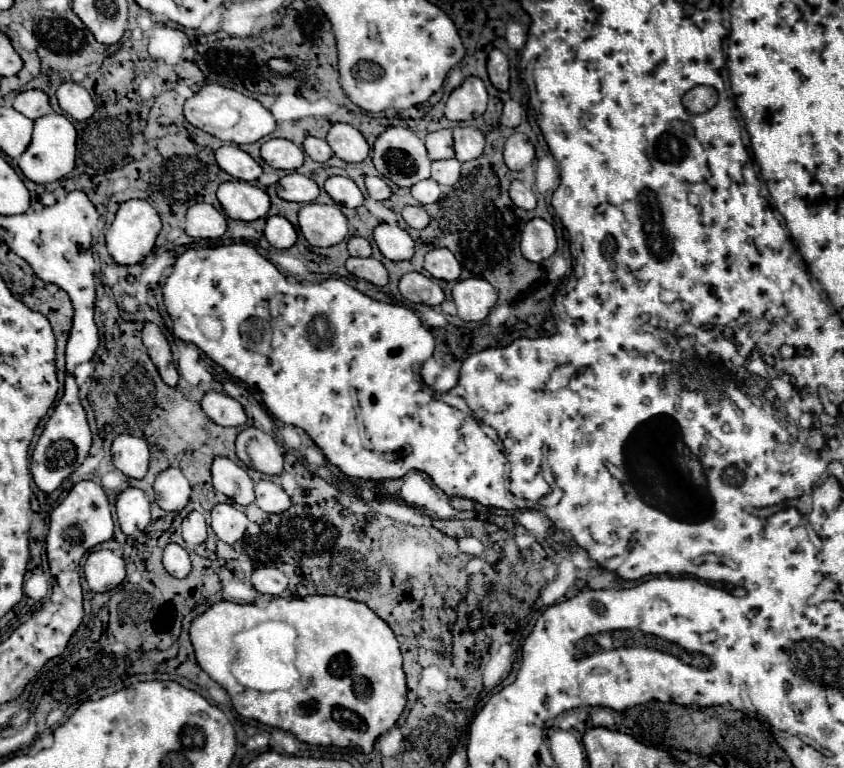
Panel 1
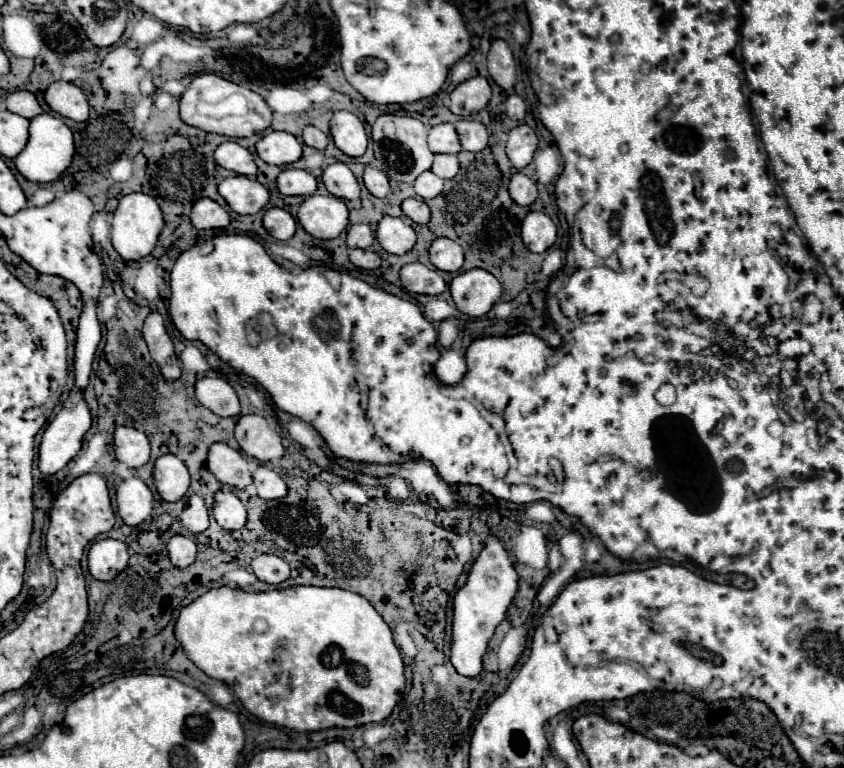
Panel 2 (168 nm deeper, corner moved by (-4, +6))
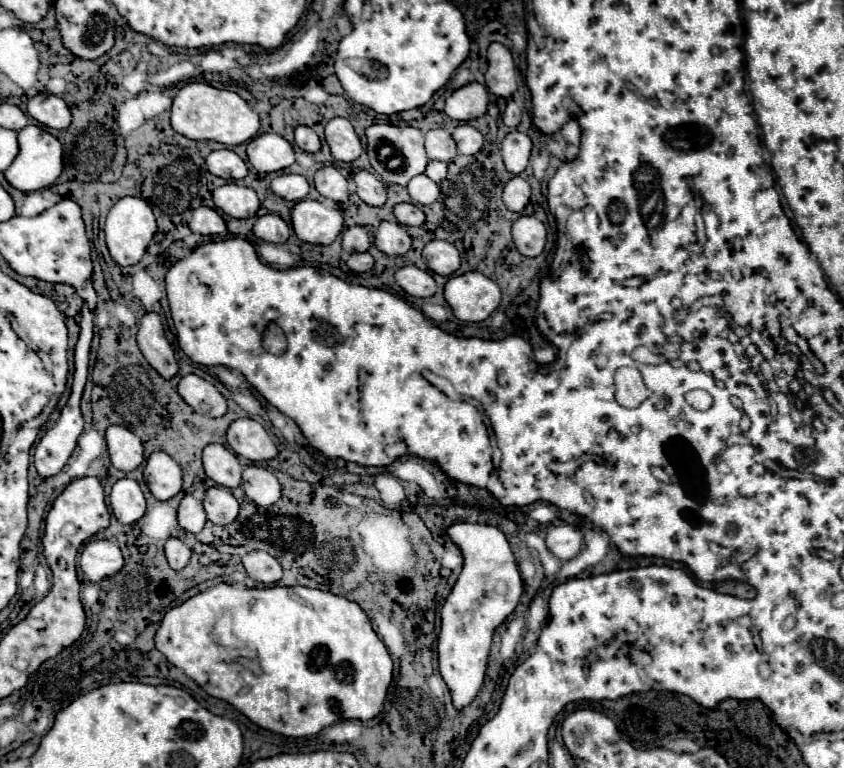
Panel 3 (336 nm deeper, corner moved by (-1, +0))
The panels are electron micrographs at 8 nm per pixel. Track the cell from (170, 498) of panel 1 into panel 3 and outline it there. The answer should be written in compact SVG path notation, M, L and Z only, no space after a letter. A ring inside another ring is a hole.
M154 451L146 461L144 481L156 499L166 501L182 489L182 469L164 451Z

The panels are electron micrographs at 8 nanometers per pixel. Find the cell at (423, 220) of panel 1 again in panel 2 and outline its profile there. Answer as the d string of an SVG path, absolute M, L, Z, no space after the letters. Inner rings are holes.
M405 199L403 205L401 205L403 213L413 219L415 223L419 225L427 225L429 219L431 219L431 211L429 211L429 205L423 201L423 199Z

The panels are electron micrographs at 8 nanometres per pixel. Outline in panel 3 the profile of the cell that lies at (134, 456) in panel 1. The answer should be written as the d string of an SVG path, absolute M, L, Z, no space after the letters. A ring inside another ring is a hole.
M110 425L106 429L106 445L110 461L120 471L134 471L142 461L142 441L126 427Z

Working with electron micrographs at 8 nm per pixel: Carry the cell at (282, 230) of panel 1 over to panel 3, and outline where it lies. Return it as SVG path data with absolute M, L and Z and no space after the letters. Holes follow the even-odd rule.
M274 213L262 215L256 219L254 223L254 235L262 241L270 241L270 243L286 243L290 229L288 225Z

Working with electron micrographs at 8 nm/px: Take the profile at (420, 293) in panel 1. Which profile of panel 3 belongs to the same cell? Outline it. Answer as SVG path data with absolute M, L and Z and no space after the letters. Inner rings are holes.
M400 267L396 273L396 283L414 297L432 297L436 293L436 281L428 271L422 271L418 267Z

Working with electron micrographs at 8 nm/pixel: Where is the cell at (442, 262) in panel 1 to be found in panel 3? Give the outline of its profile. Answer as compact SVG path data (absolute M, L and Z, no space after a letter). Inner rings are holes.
M430 241L424 247L424 261L438 275L452 275L460 267L458 249L448 241Z

